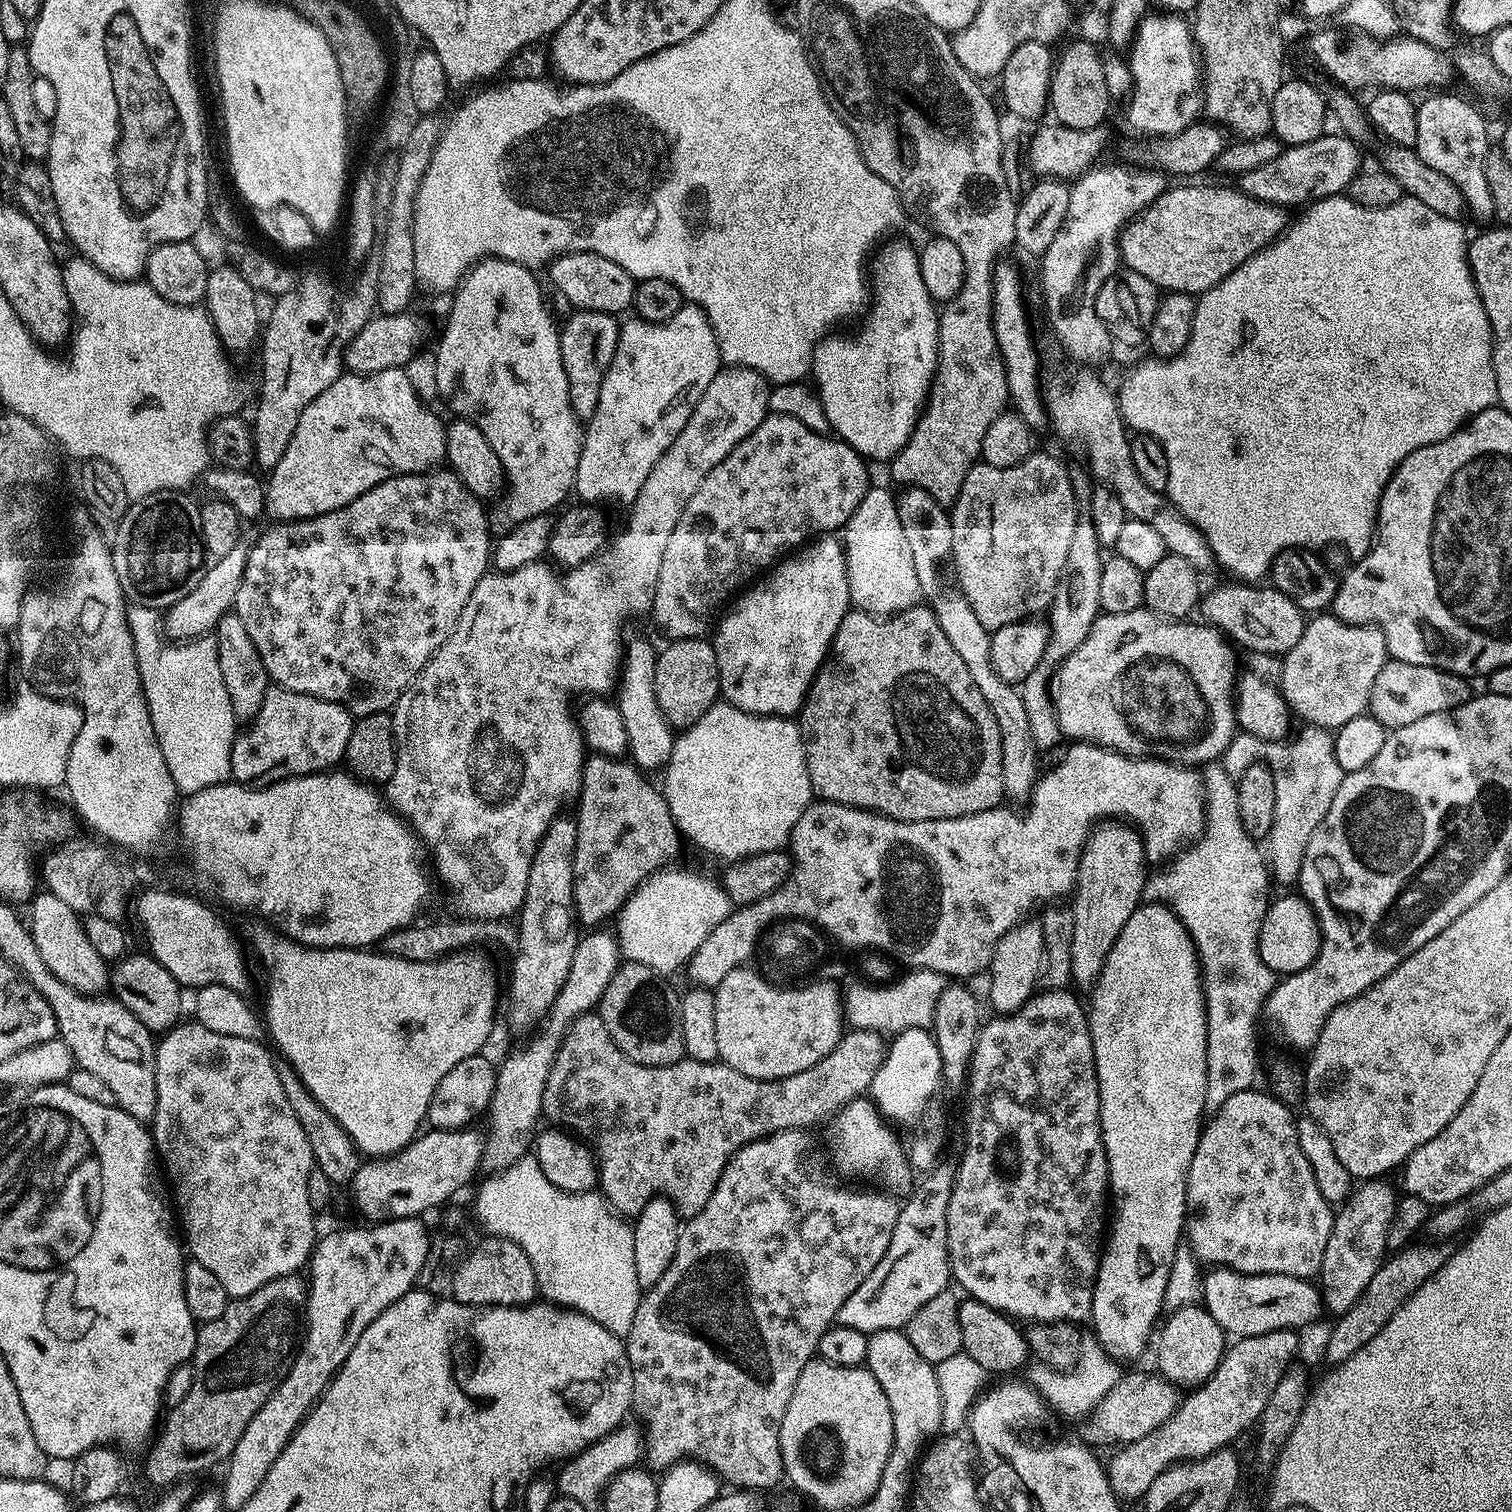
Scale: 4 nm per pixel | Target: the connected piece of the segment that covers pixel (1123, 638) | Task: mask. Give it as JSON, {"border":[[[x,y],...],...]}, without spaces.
{"border":[[[1143,606],[1126,614],[1106,612],[1097,616],[1094,626],[1090,626],[1090,634],[1086,634],[1086,642],[1082,642],[1082,646],[1078,646],[1078,650],[1074,650],[1074,654],[1067,656],[1052,674],[1050,685],[1052,708],[1056,711],[1056,724],[1061,733],[1065,737],[1069,736],[1067,739],[1072,742],[1099,745],[1106,740],[1110,740],[1110,742],[1116,742],[1116,740],[1118,742],[1132,742],[1138,738],[1140,742],[1146,742],[1146,740],[1158,738],[1158,736],[1182,736],[1182,740],[1186,740],[1188,736],[1210,736],[1212,740],[1216,740],[1216,750],[1225,752],[1230,746],[1232,737],[1238,732],[1234,707],[1234,685],[1237,683],[1238,671],[1236,672],[1236,656],[1232,653],[1234,648],[1220,629],[1213,628],[1204,622],[1199,622],[1200,624],[1188,623],[1192,622],[1177,622],[1157,616],[1155,612],[1150,612]]]}

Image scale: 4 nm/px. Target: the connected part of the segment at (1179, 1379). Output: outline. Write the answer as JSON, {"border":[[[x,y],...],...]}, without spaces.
{"border":[[[1194,1304],[1185,1308],[1177,1308],[1169,1316],[1172,1317],[1168,1321],[1165,1319],[1159,1325],[1158,1335],[1154,1340],[1154,1348],[1156,1344],[1155,1371],[1177,1386],[1203,1385],[1204,1381],[1210,1379],[1214,1374],[1214,1370],[1220,1365],[1220,1360],[1225,1354],[1226,1333],[1224,1328],[1218,1326],[1218,1322],[1214,1322],[1207,1308]]]}

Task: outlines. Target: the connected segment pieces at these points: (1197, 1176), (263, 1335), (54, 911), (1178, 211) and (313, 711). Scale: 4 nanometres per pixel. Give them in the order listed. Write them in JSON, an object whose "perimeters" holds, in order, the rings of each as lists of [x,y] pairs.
{"perimeters":[[[[1250,1087],[1245,1092],[1239,1092],[1233,1094],[1231,1098],[1226,1098],[1226,1102],[1222,1102],[1222,1106],[1216,1112],[1211,1113],[1210,1119],[1203,1125],[1200,1141],[1194,1150],[1194,1158],[1190,1162],[1186,1182],[1186,1198],[1188,1199],[1186,1238],[1192,1245],[1196,1259],[1208,1266],[1223,1266],[1246,1274],[1265,1272],[1266,1274],[1312,1278],[1319,1273],[1322,1266],[1322,1254],[1326,1254],[1326,1241],[1330,1238],[1334,1208],[1333,1205],[1326,1202],[1326,1198],[1322,1198],[1322,1193],[1318,1190],[1318,1182],[1314,1182],[1314,1170],[1310,1170],[1310,1162],[1306,1162],[1306,1154],[1302,1154],[1302,1146],[1298,1146],[1297,1117],[1292,1116],[1293,1109],[1267,1091],[1264,1091],[1265,1093],[1256,1091],[1255,1087]]],[[[296,1274],[283,1276],[274,1282],[266,1282],[266,1286],[254,1290],[254,1294],[229,1299],[218,1318],[199,1325],[196,1348],[192,1351],[190,1361],[192,1381],[189,1382],[184,1397],[173,1406],[172,1413],[164,1424],[164,1436],[157,1438],[156,1445],[149,1450],[148,1461],[144,1464],[144,1476],[154,1487],[164,1490],[175,1485],[172,1483],[183,1476],[204,1472],[215,1464],[223,1465],[234,1446],[238,1446],[242,1430],[250,1426],[250,1418],[254,1418],[266,1398],[274,1394],[274,1390],[290,1370],[298,1351],[298,1333],[302,1328],[302,1317],[308,1302],[308,1286],[300,1278]]],[[[47,890],[37,891],[30,901],[30,907],[34,946],[38,946],[42,962],[50,966],[50,974],[54,974],[54,978],[66,982],[66,986],[76,989],[81,994],[103,993],[110,984],[110,964],[101,958],[98,950],[94,950],[94,945],[86,938],[81,913],[70,910],[70,906],[62,902],[62,898]]],[[[1188,182],[1185,188],[1169,187],[1157,200],[1145,208],[1139,216],[1124,225],[1119,238],[1120,258],[1129,272],[1142,274],[1157,289],[1165,293],[1187,292],[1199,294],[1221,284],[1242,262],[1254,253],[1261,252],[1272,243],[1286,227],[1285,209],[1278,204],[1267,204],[1253,196],[1247,196],[1239,187],[1215,188],[1212,184]]],[[[269,686],[262,706],[248,728],[237,735],[232,743],[231,779],[237,784],[251,785],[253,788],[265,788],[268,784],[277,784],[291,776],[311,776],[314,772],[323,772],[339,765],[344,760],[344,751],[350,742],[354,717],[345,710],[343,704],[335,704],[310,694],[298,694],[289,688]]]]}

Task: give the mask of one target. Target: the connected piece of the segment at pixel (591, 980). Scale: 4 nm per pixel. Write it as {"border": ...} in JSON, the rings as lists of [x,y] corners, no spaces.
{"border":[[[596,930],[593,936],[584,936],[574,950],[573,964],[569,976],[557,994],[551,1011],[543,1025],[544,1033],[529,1042],[528,1048],[520,1048],[512,1052],[504,1061],[499,1061],[496,1070],[496,1089],[492,1095],[492,1137],[489,1135],[484,1144],[485,1169],[503,1170],[509,1164],[518,1162],[529,1155],[534,1144],[532,1127],[536,1119],[541,1119],[542,1094],[546,1090],[548,1067],[554,1062],[556,1052],[560,1049],[562,1037],[568,1031],[569,1025],[579,1016],[591,1013],[597,1007],[610,980],[614,978],[616,969],[622,963],[620,945],[611,931]]]}

